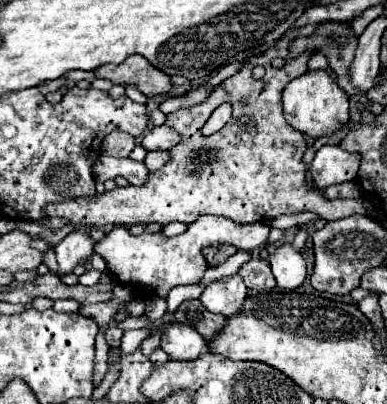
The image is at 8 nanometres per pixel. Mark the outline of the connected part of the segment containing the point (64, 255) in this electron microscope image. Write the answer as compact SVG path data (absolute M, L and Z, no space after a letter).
M76 229L70 231L56 247L56 257L58 257L58 271L56 275L66 275L70 273L76 265L80 265L84 259L90 259L94 253L96 241L90 237L88 231Z

